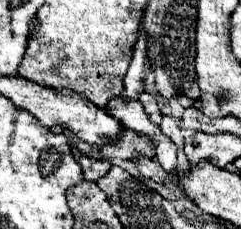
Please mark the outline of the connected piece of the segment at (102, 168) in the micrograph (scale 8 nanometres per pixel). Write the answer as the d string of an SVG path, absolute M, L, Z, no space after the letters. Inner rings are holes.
M80 155L78 157L78 163L82 165L82 171L84 171L84 177L88 181L98 181L100 177L104 177L108 171L110 171L110 163L108 161L102 161L102 159L90 159L86 155Z

